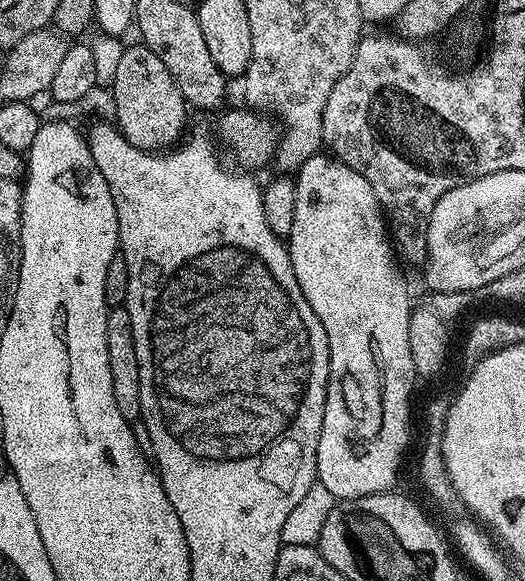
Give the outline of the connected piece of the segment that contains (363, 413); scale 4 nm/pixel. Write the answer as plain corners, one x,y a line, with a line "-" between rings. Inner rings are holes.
318,153
295,173
297,192
295,193
295,225
291,225
291,233
287,237
287,246
291,265
295,269
295,281
299,281
299,289
303,289
303,297
307,297
307,305
319,317
325,330
329,346
329,384
323,409
323,429
319,433
317,446
317,478
333,494
334,500
358,499
368,495
380,495
388,492
389,487
397,479
397,470
401,467
401,458
409,447
409,394
413,391
413,379
418,378
417,370
411,361
411,341
407,341
407,325
409,324
409,287
405,284
405,275
401,272
402,264
395,254
387,220
382,212
379,201
375,197
375,189
367,185
367,177
355,173
342,159
329,153

